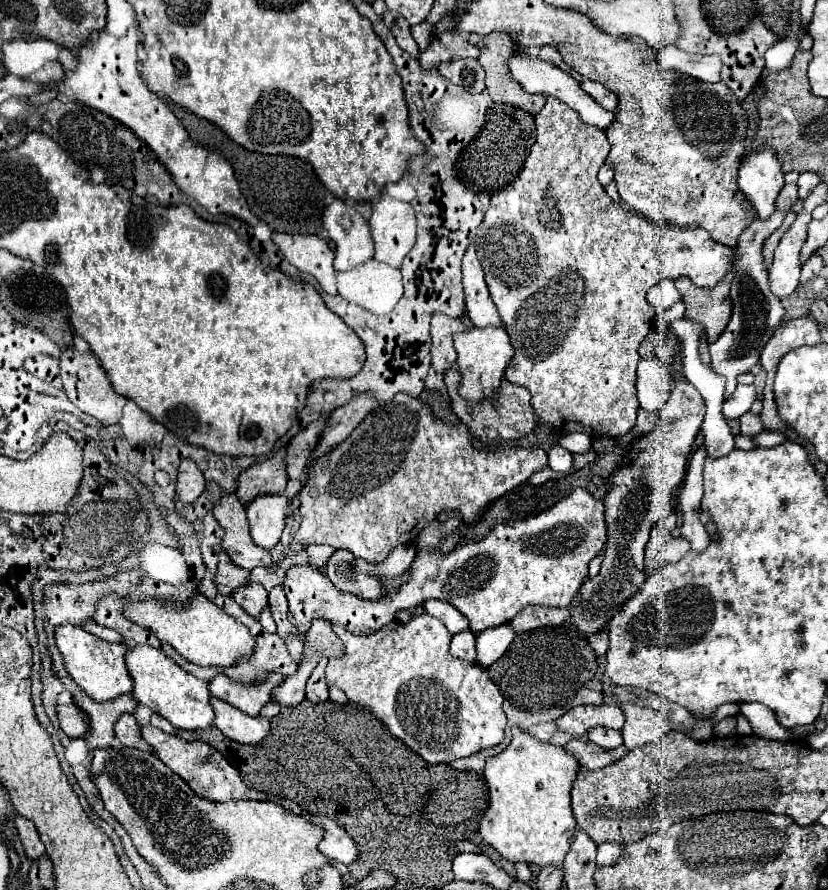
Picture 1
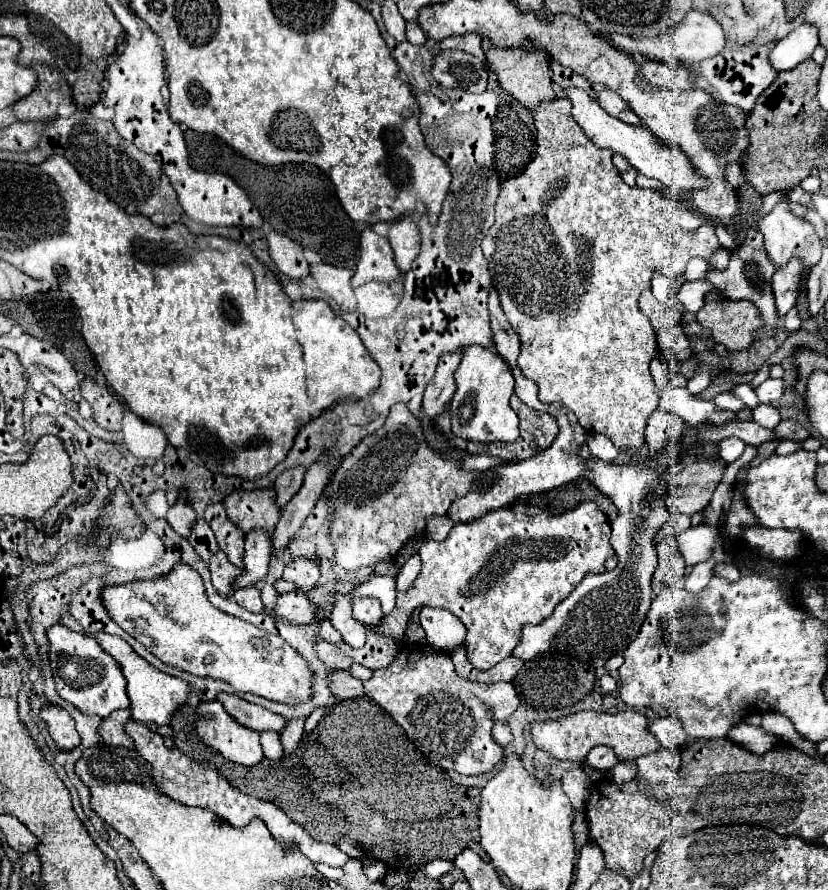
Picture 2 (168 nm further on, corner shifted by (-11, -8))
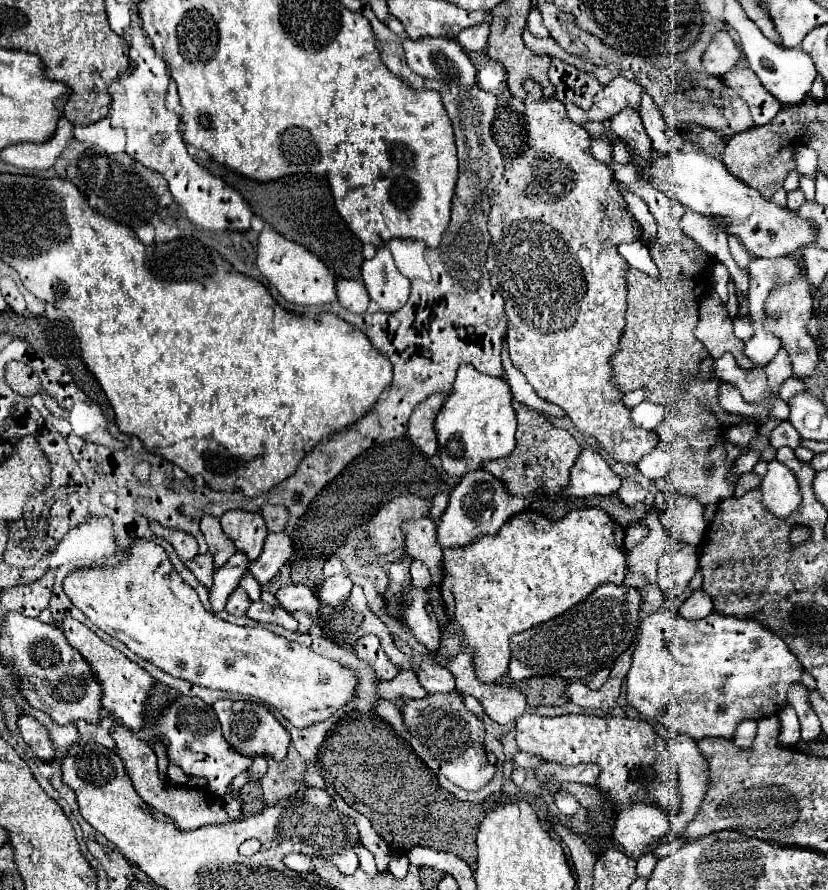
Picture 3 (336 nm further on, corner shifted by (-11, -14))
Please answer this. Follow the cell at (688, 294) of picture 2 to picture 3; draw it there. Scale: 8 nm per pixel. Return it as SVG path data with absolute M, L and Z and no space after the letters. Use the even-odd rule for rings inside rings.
M736 316L736 320L734 320L734 334L736 334L742 342L750 340L750 338L752 338L752 326L750 326L750 322L748 322L746 318L742 318L742 316Z

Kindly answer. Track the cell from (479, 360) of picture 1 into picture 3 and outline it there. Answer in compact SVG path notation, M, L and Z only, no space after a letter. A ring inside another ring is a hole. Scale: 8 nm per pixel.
M470 364L458 368L458 376L450 396L446 398L434 422L438 452L442 468L448 476L462 478L462 474L480 470L484 462L506 458L516 448L516 416L512 408L512 394L506 380L476 372Z

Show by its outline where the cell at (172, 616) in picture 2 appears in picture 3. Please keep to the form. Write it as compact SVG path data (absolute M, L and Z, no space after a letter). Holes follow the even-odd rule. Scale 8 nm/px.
M134 538L130 552L116 564L90 566L68 572L62 588L72 600L72 604L80 608L90 622L94 622L112 638L124 642L130 652L152 662L166 674L188 680L202 688L228 690L244 698L266 702L268 706L278 710L286 720L290 720L290 724L296 728L308 728L312 724L324 722L336 710L344 708L356 698L358 674L352 668L342 666L340 662L334 662L330 658L318 656L308 646L290 642L262 626L242 628L224 622L216 614L208 612L198 600L196 592L192 592L192 588L188 588L188 584L184 584L178 572L172 568L164 548L154 540Z

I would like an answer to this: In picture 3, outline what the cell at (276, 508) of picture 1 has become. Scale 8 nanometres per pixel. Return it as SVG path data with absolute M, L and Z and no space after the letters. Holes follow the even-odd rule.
M236 552L226 564L222 564L214 572L214 582L212 582L212 588L210 588L210 594L208 594L208 600L210 600L214 612L224 610L228 596L232 594L232 590L238 586L240 578L246 572L248 572L248 560L240 552Z

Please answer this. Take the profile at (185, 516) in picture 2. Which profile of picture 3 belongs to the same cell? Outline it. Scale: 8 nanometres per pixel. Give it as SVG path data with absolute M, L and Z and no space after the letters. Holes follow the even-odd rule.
M150 520L150 528L152 528L152 532L154 532L158 538L162 538L162 540L166 540L166 542L170 542L170 544L174 546L174 550L176 550L176 554L178 554L178 558L180 558L182 562L192 560L192 558L198 554L198 544L196 544L194 536L190 536L190 534L186 534L186 532L172 530L172 528L164 528L164 526L162 526L160 522L156 522L156 520Z

